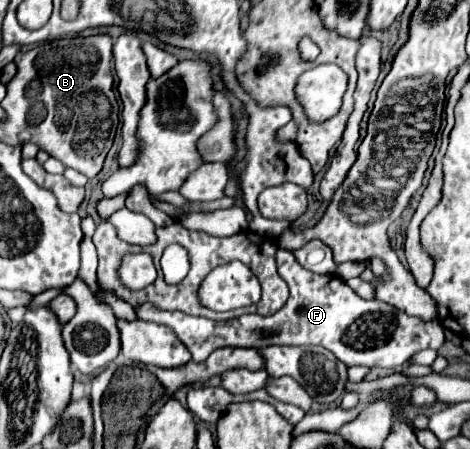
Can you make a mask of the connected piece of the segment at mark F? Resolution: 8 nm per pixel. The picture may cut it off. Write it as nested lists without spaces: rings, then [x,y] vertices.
[[[277,250],[279,276],[289,284],[291,296],[287,304],[273,316],[241,316],[227,322],[213,322],[207,318],[187,316],[185,312],[169,312],[157,308],[153,302],[145,302],[135,308],[141,320],[167,324],[189,348],[193,360],[205,360],[215,348],[239,346],[239,348],[265,348],[267,344],[303,346],[317,344],[331,350],[345,366],[403,366],[415,352],[433,348],[439,350],[445,342],[443,328],[437,318],[421,320],[399,312],[381,300],[359,298],[339,276],[313,274],[305,270],[291,250]]]

